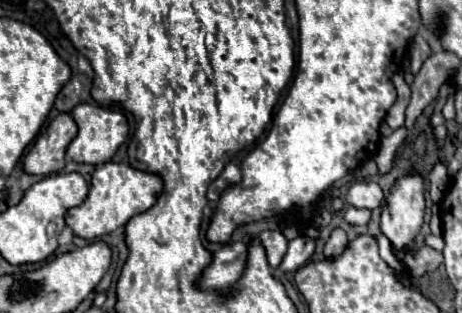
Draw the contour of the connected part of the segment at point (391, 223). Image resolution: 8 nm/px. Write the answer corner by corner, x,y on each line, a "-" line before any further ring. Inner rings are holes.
407,174
405,178
399,178
381,210
381,232
389,238
395,252
401,252
415,242
423,224
423,208
421,176

